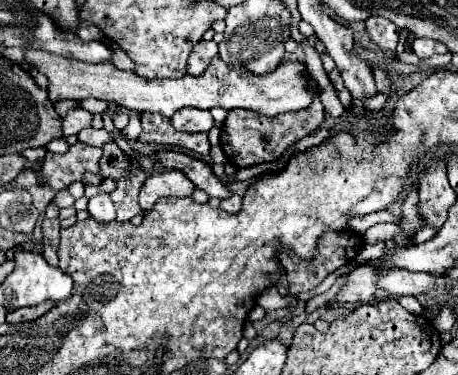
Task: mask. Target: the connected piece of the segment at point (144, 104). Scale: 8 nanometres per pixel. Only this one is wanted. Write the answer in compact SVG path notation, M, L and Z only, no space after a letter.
M25 50L25 60L43 72L49 78L49 98L55 100L83 100L83 98L99 98L107 102L117 102L119 106L125 106L137 114L141 112L159 112L167 118L171 118L177 110L189 106L199 110L211 110L215 106L233 110L233 108L245 108L259 112L263 116L277 116L283 112L295 112L301 108L307 108L307 104L313 102L315 92L319 94L321 88L315 80L303 78L303 72L307 70L303 62L281 62L273 72L267 74L253 74L247 68L241 66L229 66L219 56L215 56L207 70L201 76L183 76L177 80L147 80L137 76L135 72L123 72L117 70L111 62L79 62L79 60L67 60L63 56L51 56L51 52L35 52Z

